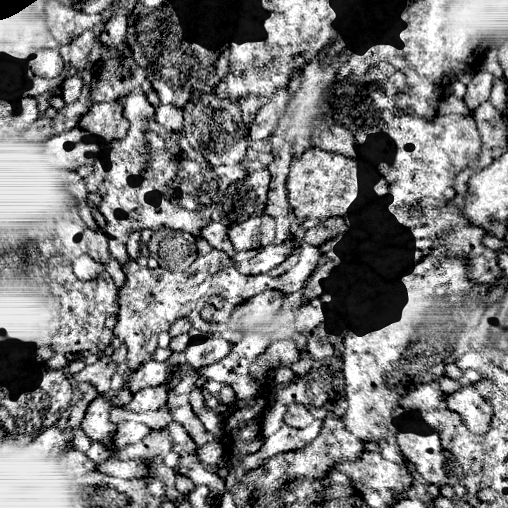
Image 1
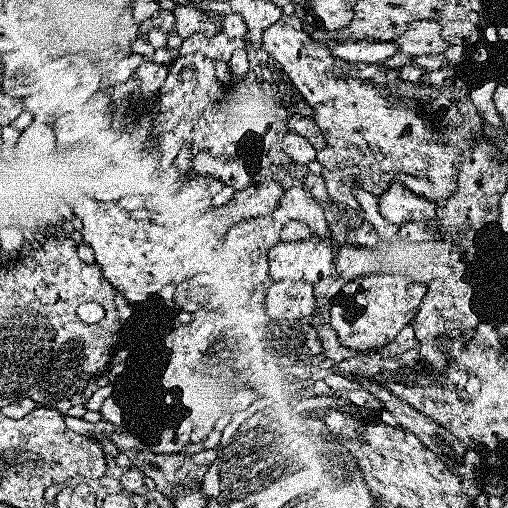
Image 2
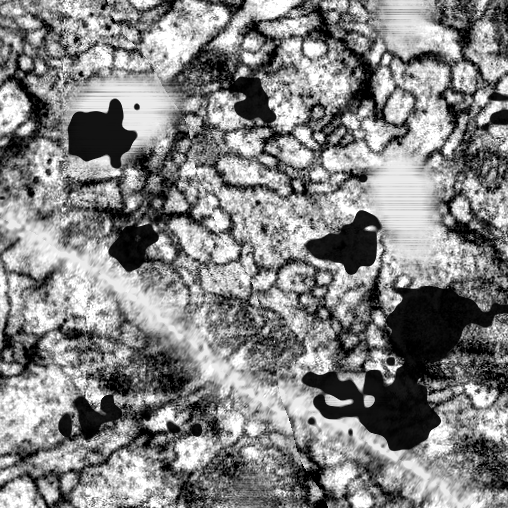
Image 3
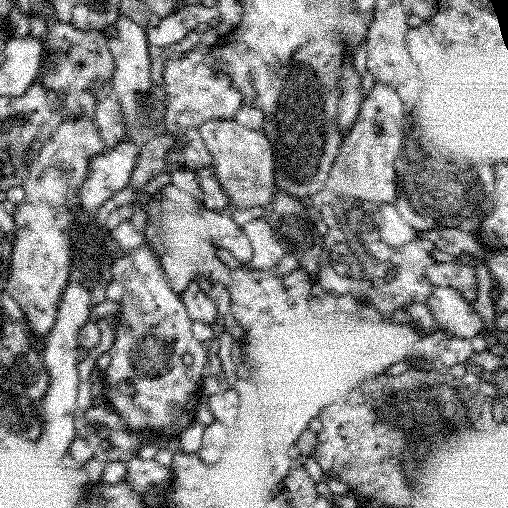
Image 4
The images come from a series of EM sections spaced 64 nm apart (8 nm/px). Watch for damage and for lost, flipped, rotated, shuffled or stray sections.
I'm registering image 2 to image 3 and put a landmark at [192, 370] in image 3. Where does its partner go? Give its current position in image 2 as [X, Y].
[353, 368]

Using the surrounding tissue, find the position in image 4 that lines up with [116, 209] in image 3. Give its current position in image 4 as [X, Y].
[144, 139]

